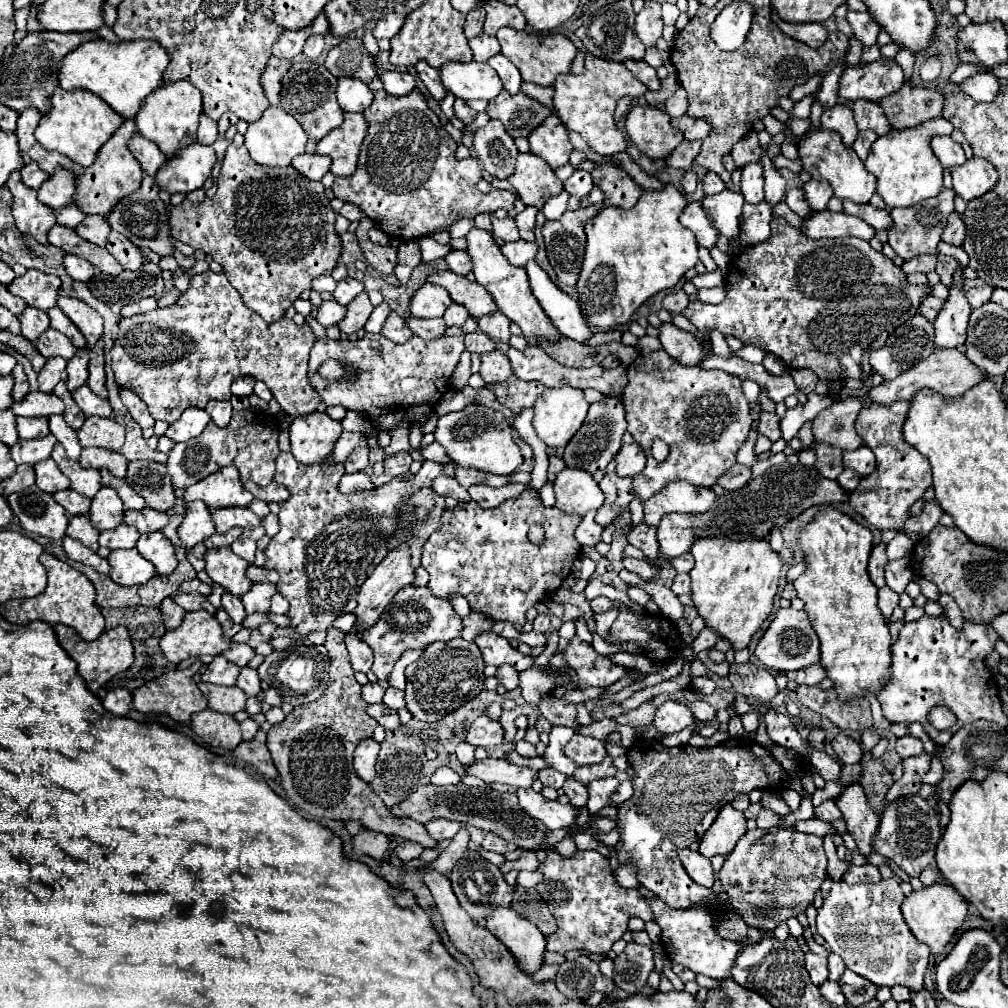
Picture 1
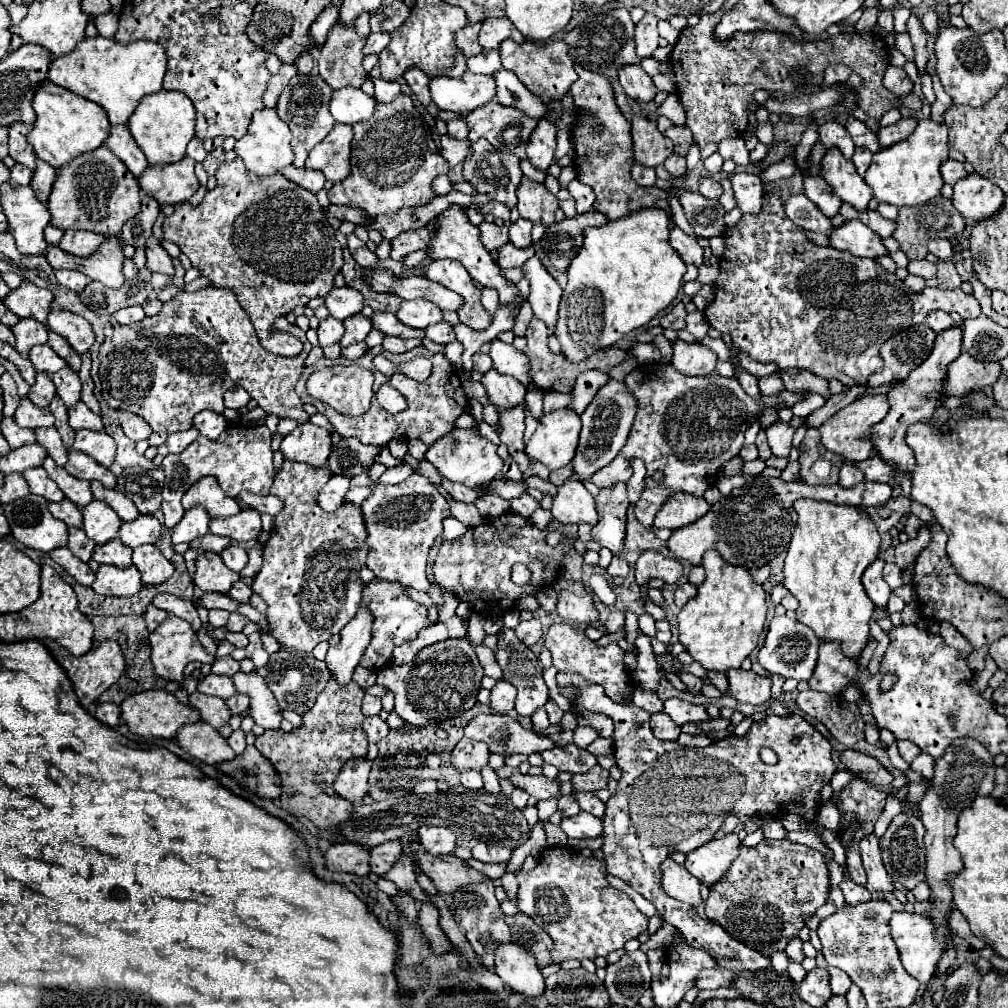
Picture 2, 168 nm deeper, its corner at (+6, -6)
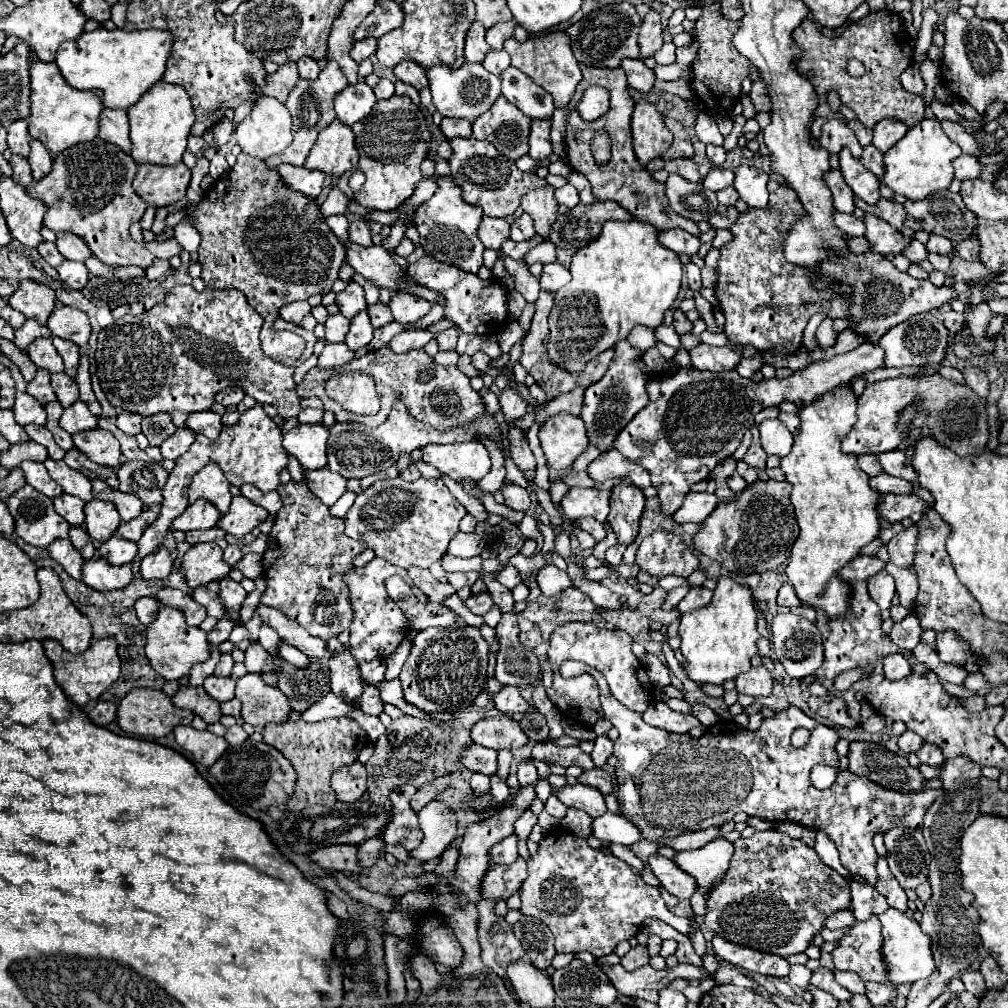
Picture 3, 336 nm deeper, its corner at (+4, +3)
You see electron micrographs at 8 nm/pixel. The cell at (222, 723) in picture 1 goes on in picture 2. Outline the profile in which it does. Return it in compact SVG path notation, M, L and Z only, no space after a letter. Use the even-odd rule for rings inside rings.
M204 721L182 725L178 729L176 741L192 757L196 757L208 765L216 765L216 763L234 759L234 755L236 755L232 751L232 747L228 745L228 739L222 737L214 727L210 727Z

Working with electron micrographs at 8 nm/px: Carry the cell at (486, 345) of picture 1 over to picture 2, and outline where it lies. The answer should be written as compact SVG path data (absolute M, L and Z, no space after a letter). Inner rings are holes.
M474 353L472 361L474 361L474 371L486 373L486 371L490 371L490 369L492 369L492 359L490 359L490 355L484 355L484 353Z

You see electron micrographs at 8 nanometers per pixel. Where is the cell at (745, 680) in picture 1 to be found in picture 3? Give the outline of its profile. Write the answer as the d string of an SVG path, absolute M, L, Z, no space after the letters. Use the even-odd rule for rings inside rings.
M760 654L752 658L750 672L740 674L740 678L736 678L736 690L740 694L750 694L754 698L768 696L772 692L772 686L774 686L774 680L770 676L770 670L764 666Z

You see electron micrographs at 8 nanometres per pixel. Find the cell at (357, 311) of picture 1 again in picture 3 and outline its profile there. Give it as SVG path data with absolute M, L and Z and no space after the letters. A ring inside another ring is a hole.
M360 312L352 318L352 326L350 326L350 332L348 332L348 338L346 338L346 344L352 352L368 346L372 340L372 324L368 322L368 312Z

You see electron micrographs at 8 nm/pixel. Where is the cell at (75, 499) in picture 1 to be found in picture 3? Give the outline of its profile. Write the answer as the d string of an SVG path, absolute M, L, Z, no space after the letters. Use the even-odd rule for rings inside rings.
M62 494L54 498L54 510L72 526L80 526L84 522L84 502L80 498Z

